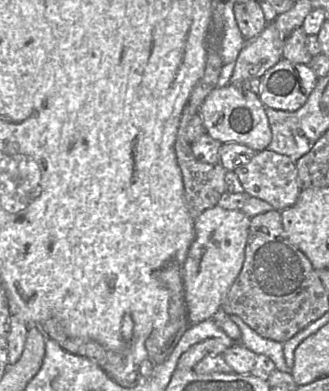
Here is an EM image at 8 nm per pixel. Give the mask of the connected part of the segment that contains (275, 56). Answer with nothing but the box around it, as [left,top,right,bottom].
[229,22,284,85]

